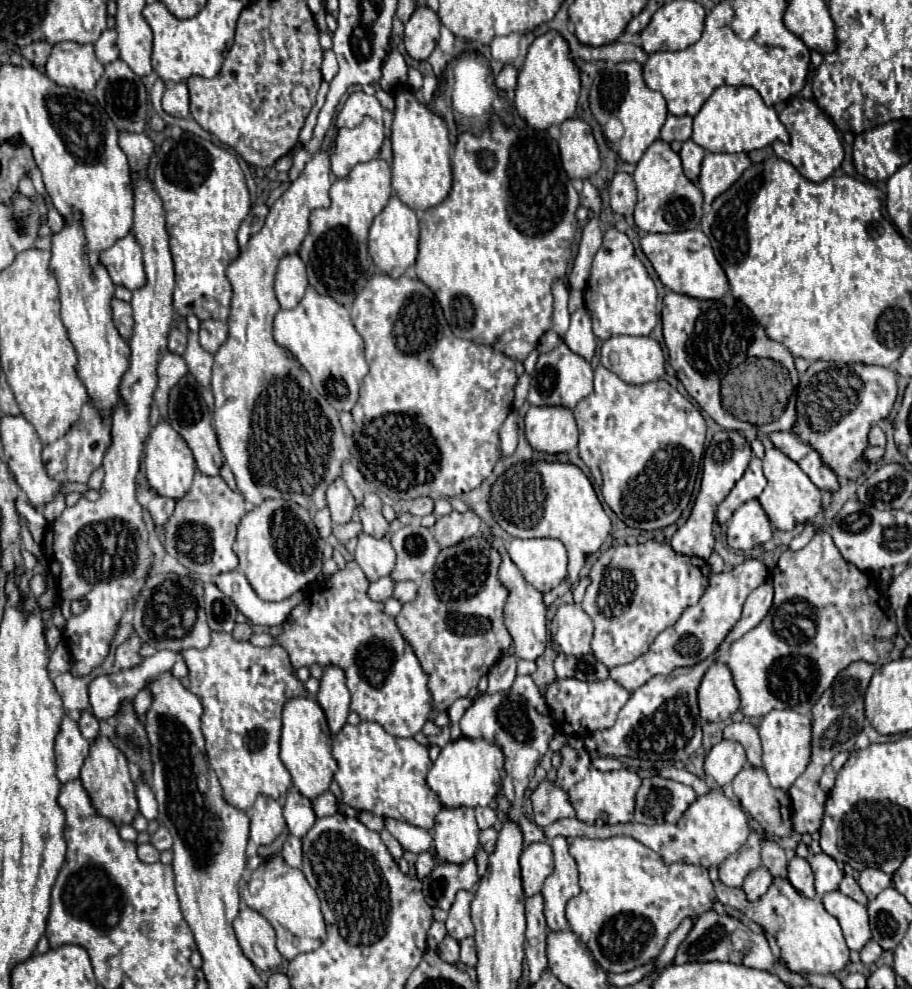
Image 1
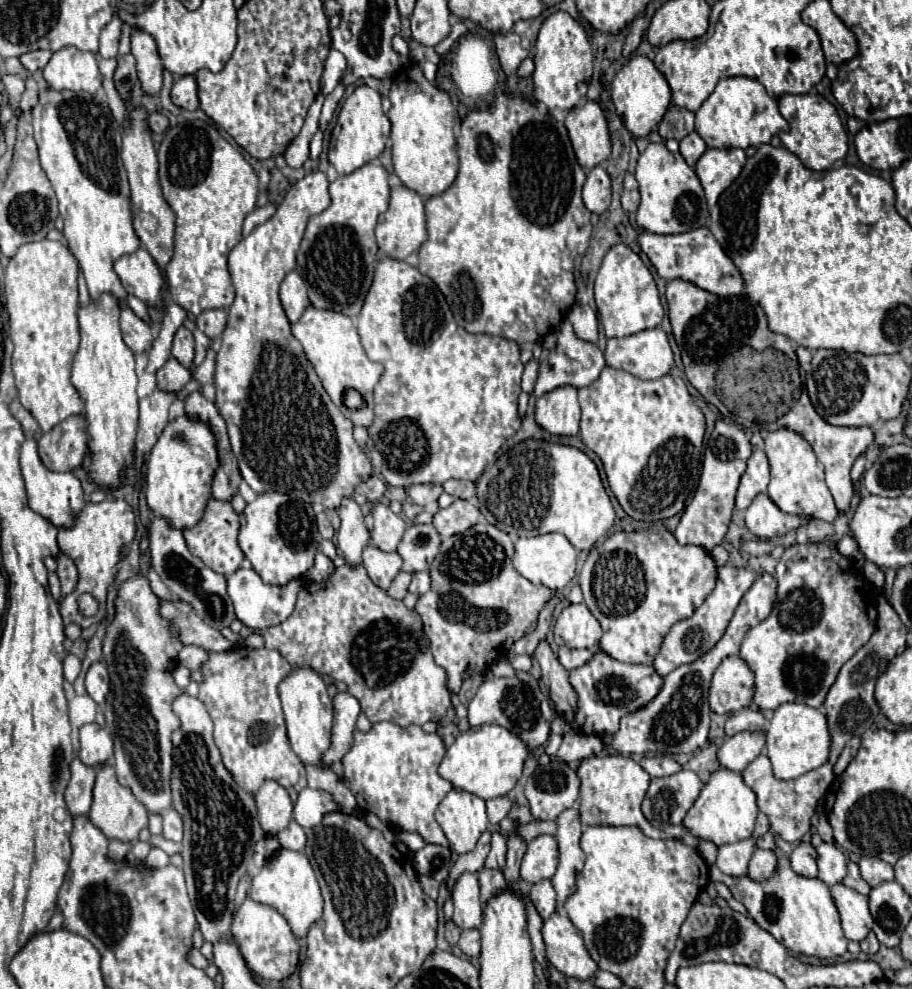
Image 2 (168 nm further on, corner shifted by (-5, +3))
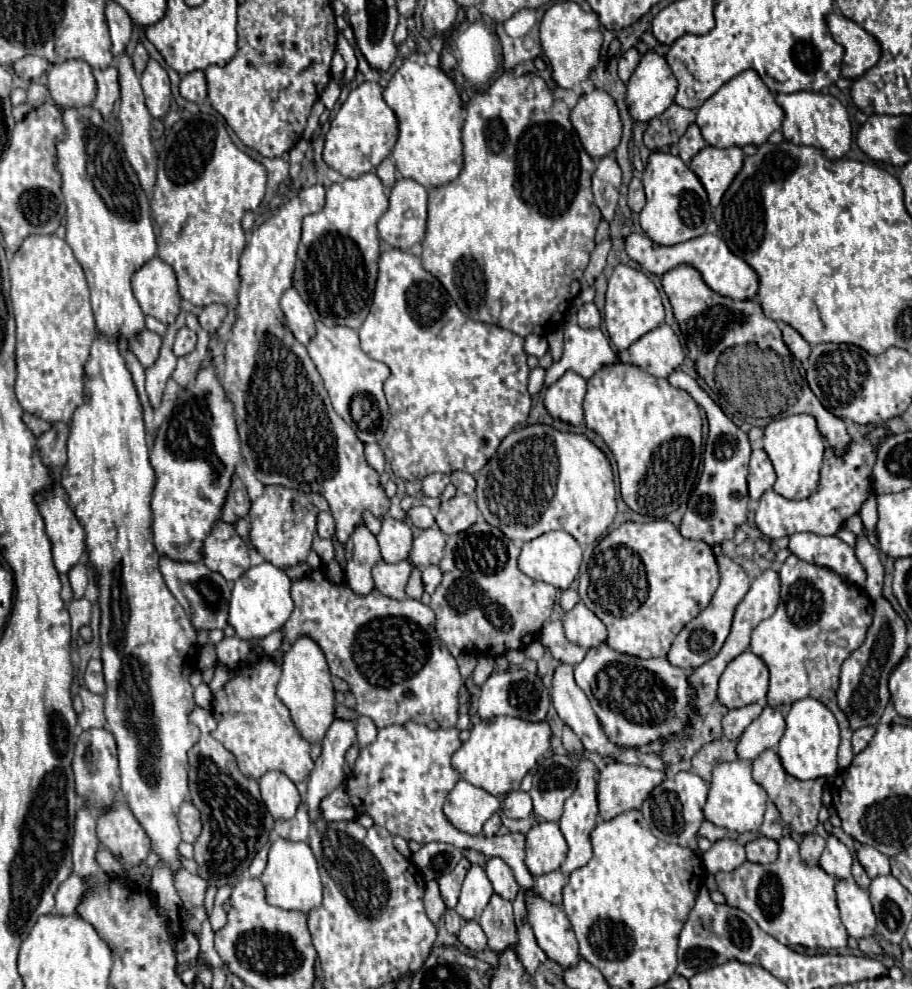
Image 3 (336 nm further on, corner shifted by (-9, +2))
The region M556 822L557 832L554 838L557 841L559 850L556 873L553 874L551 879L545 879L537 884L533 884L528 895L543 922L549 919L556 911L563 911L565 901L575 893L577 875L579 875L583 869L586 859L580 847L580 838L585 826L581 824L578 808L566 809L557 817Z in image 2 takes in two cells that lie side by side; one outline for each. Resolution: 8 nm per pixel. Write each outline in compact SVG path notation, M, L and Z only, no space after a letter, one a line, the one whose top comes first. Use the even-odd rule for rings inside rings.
M577 807L563 811L556 822L558 867L550 881L556 891L556 910L563 911L565 901L575 893L577 875L584 867L586 856L580 847L580 838L585 826L581 824Z
M550 879L533 884L528 897L531 903L534 903L535 910L538 911L543 922L556 913L556 891Z

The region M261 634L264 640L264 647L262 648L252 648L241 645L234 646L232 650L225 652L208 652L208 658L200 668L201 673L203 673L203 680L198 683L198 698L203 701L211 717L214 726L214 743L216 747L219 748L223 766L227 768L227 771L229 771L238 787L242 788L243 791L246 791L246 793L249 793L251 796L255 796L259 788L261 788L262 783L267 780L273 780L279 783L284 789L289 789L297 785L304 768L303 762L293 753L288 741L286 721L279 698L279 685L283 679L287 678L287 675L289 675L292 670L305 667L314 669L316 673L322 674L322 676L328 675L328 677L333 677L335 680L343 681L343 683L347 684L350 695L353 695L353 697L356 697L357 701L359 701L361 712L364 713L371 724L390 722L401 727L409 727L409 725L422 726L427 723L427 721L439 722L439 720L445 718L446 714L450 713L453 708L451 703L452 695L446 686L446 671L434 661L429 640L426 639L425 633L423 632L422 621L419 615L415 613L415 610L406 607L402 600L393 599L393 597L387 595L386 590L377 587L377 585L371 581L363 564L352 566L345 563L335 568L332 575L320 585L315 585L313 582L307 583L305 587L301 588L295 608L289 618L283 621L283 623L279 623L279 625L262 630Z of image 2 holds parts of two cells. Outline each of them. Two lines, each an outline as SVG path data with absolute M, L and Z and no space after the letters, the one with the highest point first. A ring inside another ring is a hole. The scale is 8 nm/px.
M345 563L335 568L332 575L320 585L315 585L313 582L307 583L305 587L301 588L295 608L289 618L283 621L283 623L279 623L279 625L274 625L262 630L261 634L266 649L279 651L289 665L291 665L292 670L299 669L300 667L314 669L316 673L322 674L322 676L328 675L328 677L333 677L333 679L343 681L343 683L347 684L348 692L350 695L357 698L361 712L364 713L371 724L390 722L401 727L409 727L409 725L422 726L427 723L427 721L439 722L439 720L445 718L446 714L450 713L453 708L451 703L452 695L446 686L446 671L434 661L429 640L426 639L425 633L423 632L422 621L419 615L415 613L415 610L406 607L402 600L393 599L393 597L387 595L386 590L377 587L377 585L371 581L363 564L352 566Z
M234 646L225 652L208 652L208 658L200 668L203 680L198 683L198 698L203 701L214 730L213 737L219 748L223 766L233 777L238 787L255 796L264 781L273 780L284 789L297 785L303 762L293 753L287 738L286 721L284 718L279 685L291 673L291 665L277 650Z

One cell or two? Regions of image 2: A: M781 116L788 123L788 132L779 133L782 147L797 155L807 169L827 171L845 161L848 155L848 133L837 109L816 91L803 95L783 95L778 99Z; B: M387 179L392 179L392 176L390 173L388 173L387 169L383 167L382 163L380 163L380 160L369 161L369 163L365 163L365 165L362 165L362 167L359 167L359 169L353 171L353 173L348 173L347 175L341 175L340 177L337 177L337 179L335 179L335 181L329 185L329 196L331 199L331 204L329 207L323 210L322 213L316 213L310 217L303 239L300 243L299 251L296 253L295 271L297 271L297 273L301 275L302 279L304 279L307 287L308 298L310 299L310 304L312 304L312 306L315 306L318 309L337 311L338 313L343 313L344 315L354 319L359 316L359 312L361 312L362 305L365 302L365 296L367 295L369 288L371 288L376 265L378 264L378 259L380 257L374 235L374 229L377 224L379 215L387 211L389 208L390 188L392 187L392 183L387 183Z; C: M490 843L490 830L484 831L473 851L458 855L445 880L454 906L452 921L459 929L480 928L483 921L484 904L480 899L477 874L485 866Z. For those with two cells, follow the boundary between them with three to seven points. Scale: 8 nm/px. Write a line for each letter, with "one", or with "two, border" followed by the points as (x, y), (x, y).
A: one
B: one
C: two, border (477, 873), (464, 872), (457, 879), (452, 892)

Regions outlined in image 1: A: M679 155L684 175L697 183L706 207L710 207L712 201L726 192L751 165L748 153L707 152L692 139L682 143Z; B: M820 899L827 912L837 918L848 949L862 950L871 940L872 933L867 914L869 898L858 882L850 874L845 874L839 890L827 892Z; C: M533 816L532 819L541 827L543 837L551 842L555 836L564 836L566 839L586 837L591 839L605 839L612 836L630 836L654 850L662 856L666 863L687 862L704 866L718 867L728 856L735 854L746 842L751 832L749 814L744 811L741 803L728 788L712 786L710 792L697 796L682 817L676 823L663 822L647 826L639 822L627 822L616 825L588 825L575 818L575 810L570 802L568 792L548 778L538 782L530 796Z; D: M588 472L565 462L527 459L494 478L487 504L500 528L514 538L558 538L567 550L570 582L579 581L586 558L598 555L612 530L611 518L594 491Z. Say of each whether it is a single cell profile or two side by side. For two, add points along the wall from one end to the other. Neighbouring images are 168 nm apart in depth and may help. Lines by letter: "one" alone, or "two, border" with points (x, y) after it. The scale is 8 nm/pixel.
A: two, border (707, 152), (701, 159), (697, 183)
B: two, border (838, 890), (852, 898), (866, 906)
C: two, border (574, 817), (557, 819), (541, 827)
D: one

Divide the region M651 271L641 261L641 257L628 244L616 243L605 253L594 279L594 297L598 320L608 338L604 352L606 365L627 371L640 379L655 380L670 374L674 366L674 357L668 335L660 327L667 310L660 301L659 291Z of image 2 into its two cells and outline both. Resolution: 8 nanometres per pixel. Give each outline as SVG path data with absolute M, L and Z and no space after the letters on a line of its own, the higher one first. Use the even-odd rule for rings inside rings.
M616 243L605 253L594 279L598 320L608 339L621 338L660 326L667 310L660 301L651 271L628 244Z
M657 326L627 337L608 339L604 352L606 365L627 371L640 379L655 380L664 377L675 369L673 351L667 336L662 327Z

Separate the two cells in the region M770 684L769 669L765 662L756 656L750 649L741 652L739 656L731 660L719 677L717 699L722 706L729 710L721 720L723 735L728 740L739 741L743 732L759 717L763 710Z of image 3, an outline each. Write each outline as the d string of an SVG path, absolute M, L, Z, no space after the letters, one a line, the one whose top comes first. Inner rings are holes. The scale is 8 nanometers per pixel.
M750 649L731 660L719 677L717 699L728 709L765 702L770 684L765 662Z
M754 702L754 704L747 704L742 708L729 709L727 714L721 720L723 735L728 740L739 741L743 732L759 717L763 710L763 704Z

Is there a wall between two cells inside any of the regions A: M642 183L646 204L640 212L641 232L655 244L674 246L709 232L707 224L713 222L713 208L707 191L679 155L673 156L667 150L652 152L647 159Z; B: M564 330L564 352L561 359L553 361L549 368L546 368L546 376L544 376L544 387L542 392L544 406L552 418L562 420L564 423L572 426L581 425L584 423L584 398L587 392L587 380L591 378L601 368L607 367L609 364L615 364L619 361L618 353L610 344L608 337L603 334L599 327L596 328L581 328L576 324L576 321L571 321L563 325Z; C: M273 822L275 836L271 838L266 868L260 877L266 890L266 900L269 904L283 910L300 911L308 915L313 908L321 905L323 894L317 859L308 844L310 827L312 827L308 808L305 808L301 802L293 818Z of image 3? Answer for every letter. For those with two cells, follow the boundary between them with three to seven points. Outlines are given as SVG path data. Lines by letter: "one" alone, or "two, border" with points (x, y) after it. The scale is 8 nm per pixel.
A: one
B: two, border (586, 380), (576, 371), (568, 370), (545, 388)
C: two, border (275, 836), (277, 835), (291, 841), (307, 841)

